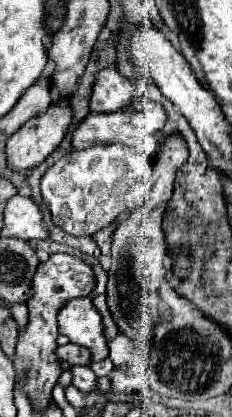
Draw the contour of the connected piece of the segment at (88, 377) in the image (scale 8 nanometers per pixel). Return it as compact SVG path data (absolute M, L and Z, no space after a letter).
M73 366L71 372L73 372L73 386L77 386L85 394L97 392L97 376L93 374L91 368L87 368L87 366Z

